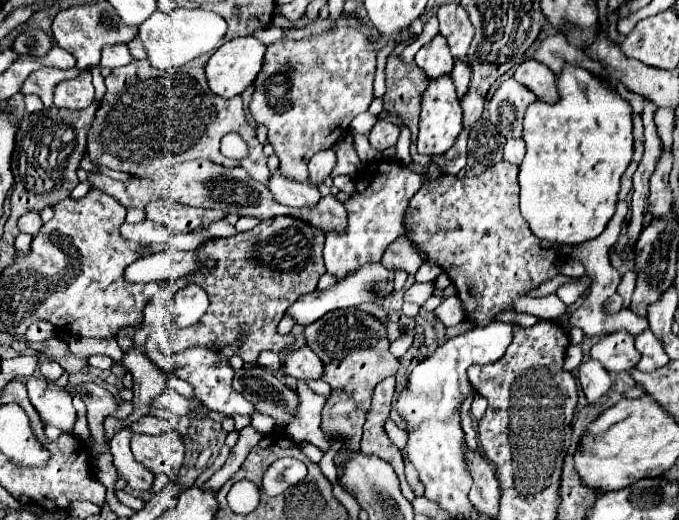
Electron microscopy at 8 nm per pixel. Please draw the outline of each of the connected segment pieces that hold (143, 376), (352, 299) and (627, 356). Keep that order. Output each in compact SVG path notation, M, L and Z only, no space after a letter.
M136 343L130 345L130 351L122 357L120 361L134 377L132 387L134 387L134 413L125 420L117 420L112 416L107 416L104 420L106 435L106 445L121 428L130 426L134 421L140 419L140 415L148 413L148 405L152 399L160 397L164 389L168 387L168 373L156 365L146 353L138 349Z
M368 263L368 267L360 267L360 271L356 271L356 275L350 275L350 279L338 281L336 285L332 285L326 291L312 291L302 295L300 299L296 299L288 309L286 309L286 317L292 317L296 321L296 325L310 325L314 321L318 321L320 317L324 317L328 311L334 309L344 309L344 307L358 307L360 303L372 303L372 299L380 297L380 295L390 295L394 287L394 271L386 269L382 263Z
M626 331L606 335L592 347L590 355L592 359L600 361L608 373L628 371L640 361L640 353L634 347L634 337L626 335Z

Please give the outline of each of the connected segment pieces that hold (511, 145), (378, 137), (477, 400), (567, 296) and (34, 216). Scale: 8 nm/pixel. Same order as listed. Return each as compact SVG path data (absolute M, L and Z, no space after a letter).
M512 137L512 139L508 139L506 145L504 145L504 159L520 165L522 159L524 159L524 149L526 149L524 139L520 139L520 137L514 139L514 137Z
M378 121L370 131L370 145L376 147L378 151L384 151L396 143L398 135L400 135L400 129L394 123Z
M474 395L474 401L472 401L472 415L476 419L482 419L484 413L486 413L486 407L488 407L488 401L482 397L482 395Z
M582 275L576 283L568 283L568 285L562 285L560 289L558 289L558 297L566 303L566 305L572 305L582 293L584 293L584 289L590 285L590 279L586 277L586 275Z
M26 213L26 215L22 215L22 217L18 219L18 229L20 229L22 233L36 235L42 225L44 225L44 223L42 223L42 219L40 219L38 213Z

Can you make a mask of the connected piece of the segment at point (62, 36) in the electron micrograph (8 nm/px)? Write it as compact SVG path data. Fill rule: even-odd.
M108 1L102 3L86 3L86 5L72 5L68 9L62 9L54 21L52 21L52 33L62 49L72 53L76 57L76 65L80 69L88 69L100 63L100 49L104 45L112 43L128 43L136 37L136 29L126 27L122 23L120 29L120 17L116 15L114 7Z

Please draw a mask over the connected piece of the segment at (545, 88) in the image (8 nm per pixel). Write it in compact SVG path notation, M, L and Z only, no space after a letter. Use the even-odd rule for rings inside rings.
M524 59L514 71L514 79L518 83L526 85L530 91L534 91L536 97L556 101L554 73L546 65L538 63L534 59Z

